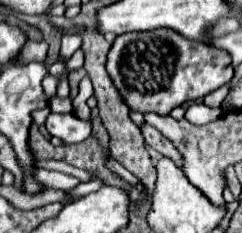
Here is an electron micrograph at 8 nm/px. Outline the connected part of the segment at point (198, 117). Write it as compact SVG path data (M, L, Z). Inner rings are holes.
M192 103L186 111L186 119L194 125L204 125L222 115L220 107L208 107L206 103Z

